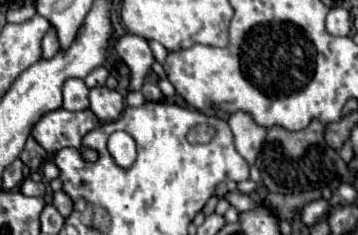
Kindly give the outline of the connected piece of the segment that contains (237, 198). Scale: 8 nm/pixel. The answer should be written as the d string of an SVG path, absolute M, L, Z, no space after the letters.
M229 192L225 195L225 198L231 205L233 205L240 213L244 211L248 211L254 209L260 203L254 201L247 194L243 194L240 192Z

